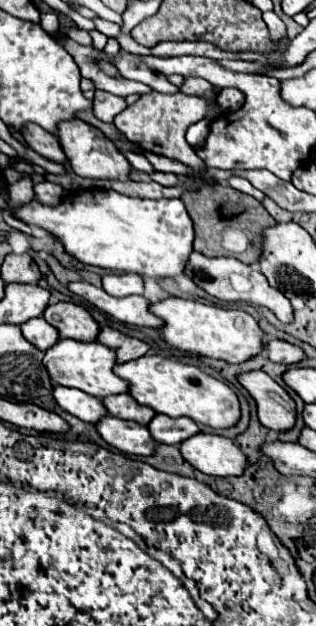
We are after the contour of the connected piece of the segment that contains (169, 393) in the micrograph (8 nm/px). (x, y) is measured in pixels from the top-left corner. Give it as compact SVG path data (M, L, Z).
M145 355L135 361L121 363L113 371L115 375L129 381L131 385L129 395L137 403L147 405L157 413L165 413L169 417L191 417L195 423L201 423L213 429L235 427L241 419L241 405L235 391L227 383L203 373L195 365L171 361L159 355Z

